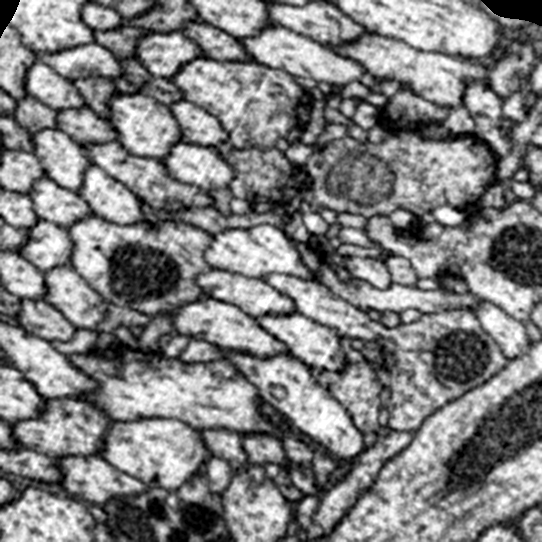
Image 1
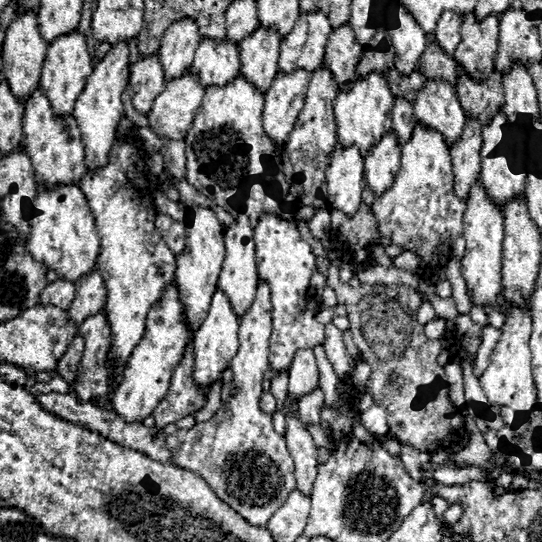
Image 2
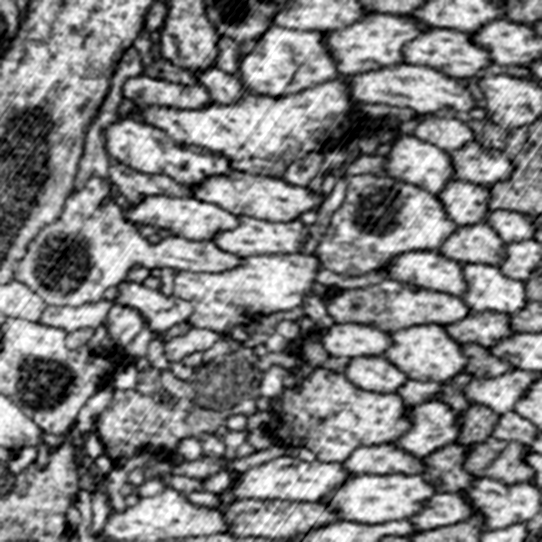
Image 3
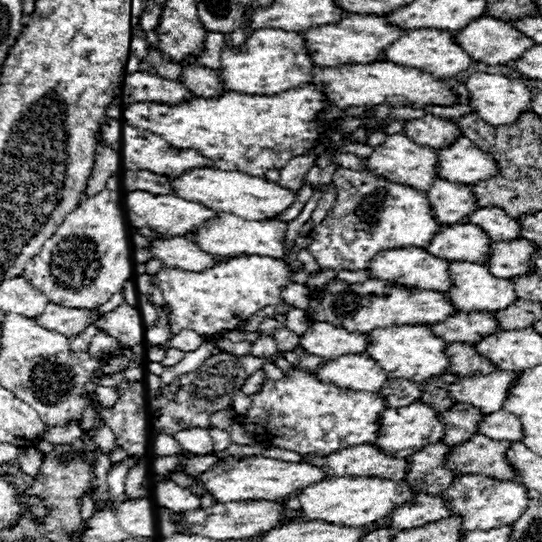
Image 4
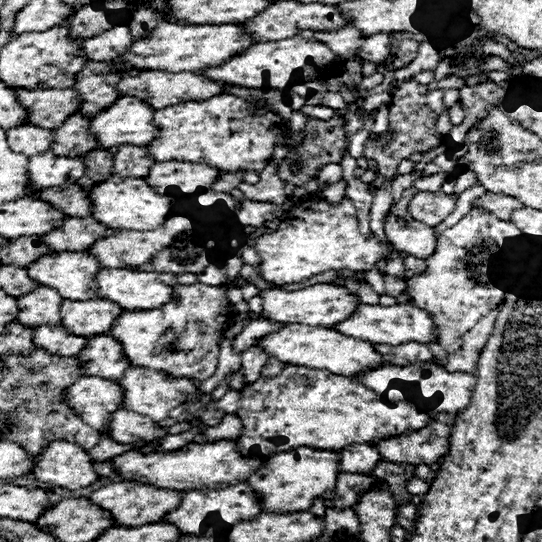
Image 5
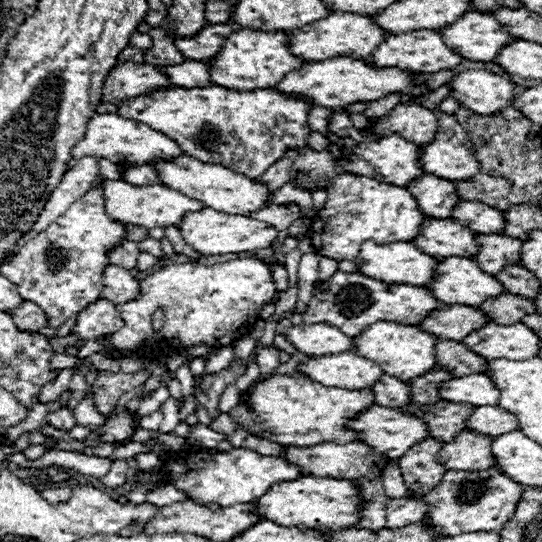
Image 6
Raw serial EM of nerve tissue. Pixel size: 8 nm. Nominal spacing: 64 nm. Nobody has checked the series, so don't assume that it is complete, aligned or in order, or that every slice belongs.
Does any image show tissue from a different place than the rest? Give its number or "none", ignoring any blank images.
none

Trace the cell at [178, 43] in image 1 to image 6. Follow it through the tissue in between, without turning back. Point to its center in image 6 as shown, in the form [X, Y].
[388, 431]

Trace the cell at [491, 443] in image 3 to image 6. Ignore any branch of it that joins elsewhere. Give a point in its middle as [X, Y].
[469, 451]

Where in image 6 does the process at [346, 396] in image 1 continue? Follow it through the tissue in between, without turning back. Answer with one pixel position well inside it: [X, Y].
[141, 176]

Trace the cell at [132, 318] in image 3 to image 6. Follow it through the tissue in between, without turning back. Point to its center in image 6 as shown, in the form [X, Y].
[101, 318]

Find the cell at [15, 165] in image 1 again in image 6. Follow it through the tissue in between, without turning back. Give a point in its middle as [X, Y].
[496, 252]

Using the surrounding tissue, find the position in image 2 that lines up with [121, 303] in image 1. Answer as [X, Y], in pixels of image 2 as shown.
[191, 141]

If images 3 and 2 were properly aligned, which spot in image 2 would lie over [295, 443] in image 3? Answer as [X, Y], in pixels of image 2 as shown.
[444, 258]

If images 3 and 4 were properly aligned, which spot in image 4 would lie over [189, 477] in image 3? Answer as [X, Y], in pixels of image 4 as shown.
[172, 477]

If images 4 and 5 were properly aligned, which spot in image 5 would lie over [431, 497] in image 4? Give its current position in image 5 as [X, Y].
[84, 60]

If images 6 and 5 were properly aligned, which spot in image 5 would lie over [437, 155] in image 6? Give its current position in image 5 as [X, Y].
[115, 401]

